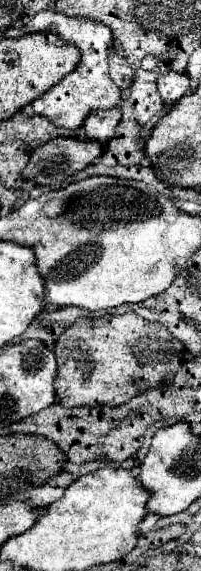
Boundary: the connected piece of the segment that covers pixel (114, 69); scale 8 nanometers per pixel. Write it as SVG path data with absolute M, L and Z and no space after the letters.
M113 50L111 56L109 56L109 72L111 72L111 78L113 82L117 82L119 88L129 88L131 86L131 80L133 80L133 70L131 66Z

